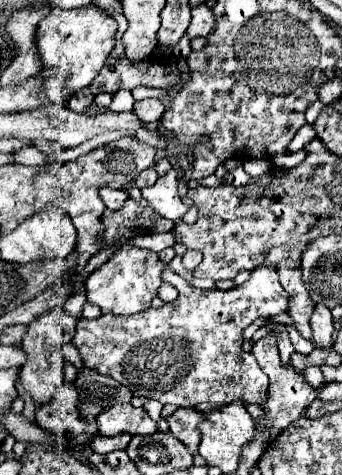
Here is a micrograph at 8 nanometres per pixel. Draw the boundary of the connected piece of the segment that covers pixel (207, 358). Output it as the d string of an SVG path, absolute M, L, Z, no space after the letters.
M169 266L163 268L163 282L173 284L179 290L179 296L175 302L169 302L161 308L149 308L145 312L133 314L133 316L113 316L103 314L97 320L81 318L77 324L77 332L73 338L73 346L79 350L79 356L83 364L91 370L97 370L99 374L115 378L119 384L127 386L133 396L139 398L153 398L159 402L167 402L173 406L195 406L201 402L209 404L231 404L235 400L241 402L255 402L263 404L267 396L269 380L261 372L257 360L249 352L241 348L243 344L243 330L261 316L277 316L285 310L287 304L287 292L281 288L277 280L275 268L255 268L251 272L251 278L235 286L231 290L199 290L193 288L181 278L177 272L173 272Z

